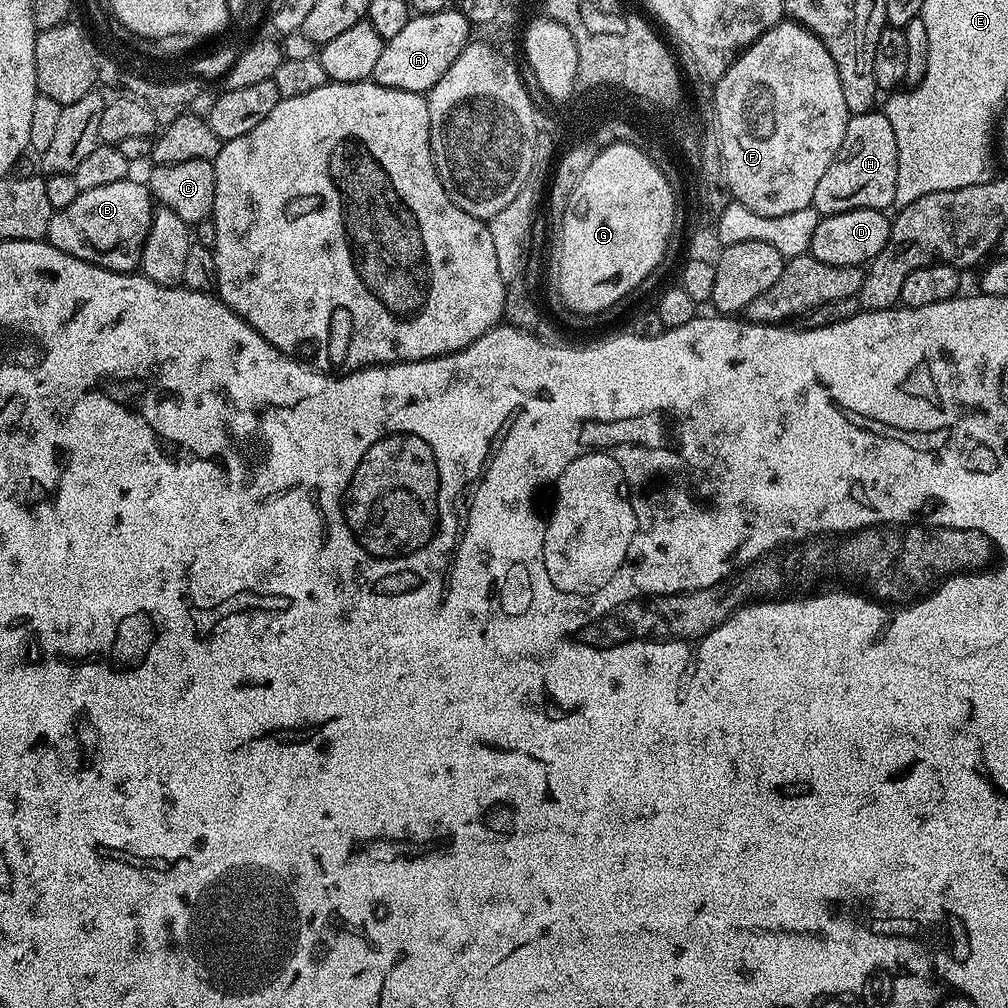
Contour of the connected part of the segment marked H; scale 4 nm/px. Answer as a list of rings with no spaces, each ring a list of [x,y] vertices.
[[[880,110],[849,115],[842,146],[830,162],[826,174],[822,174],[822,179],[818,181],[812,207],[817,208],[821,216],[833,216],[859,208],[888,210],[896,202],[897,182],[898,142],[894,142],[890,118],[886,118]]]

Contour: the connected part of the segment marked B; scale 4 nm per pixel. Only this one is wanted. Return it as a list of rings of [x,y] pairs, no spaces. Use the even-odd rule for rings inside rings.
[[[127,178],[110,185],[81,191],[78,198],[74,198],[74,202],[70,202],[70,206],[55,209],[49,220],[46,239],[58,250],[62,250],[74,258],[82,258],[82,262],[90,262],[94,266],[111,272],[135,273],[140,267],[142,246],[146,242],[146,234],[150,230],[153,211],[154,201],[151,192],[141,181],[139,184],[133,178]]]

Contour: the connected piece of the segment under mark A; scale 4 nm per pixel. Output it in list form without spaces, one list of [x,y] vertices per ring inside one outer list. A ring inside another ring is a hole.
[[[450,10],[426,14],[425,16],[416,14],[402,26],[399,34],[394,34],[394,38],[385,41],[382,54],[379,55],[378,63],[375,66],[372,78],[377,84],[384,85],[394,90],[406,90],[407,92],[419,92],[426,94],[450,70],[450,66],[456,63],[458,54],[470,42],[470,32],[450,32]]]

